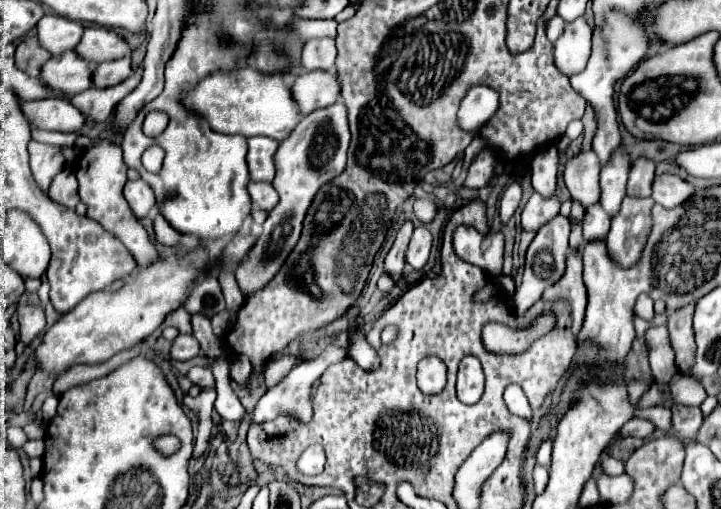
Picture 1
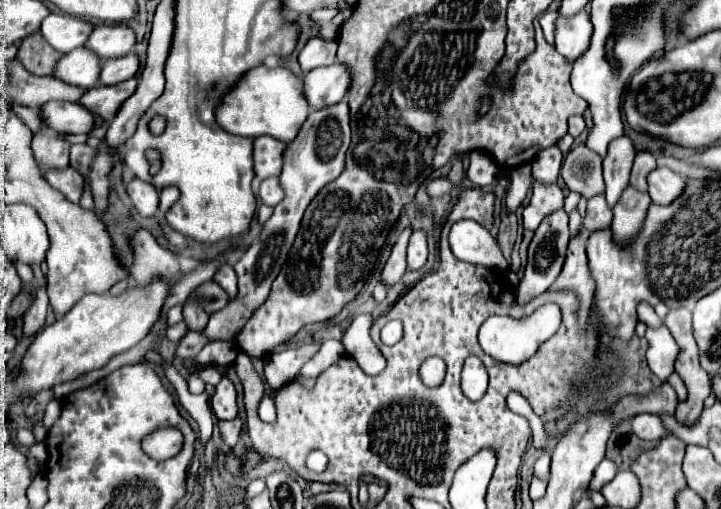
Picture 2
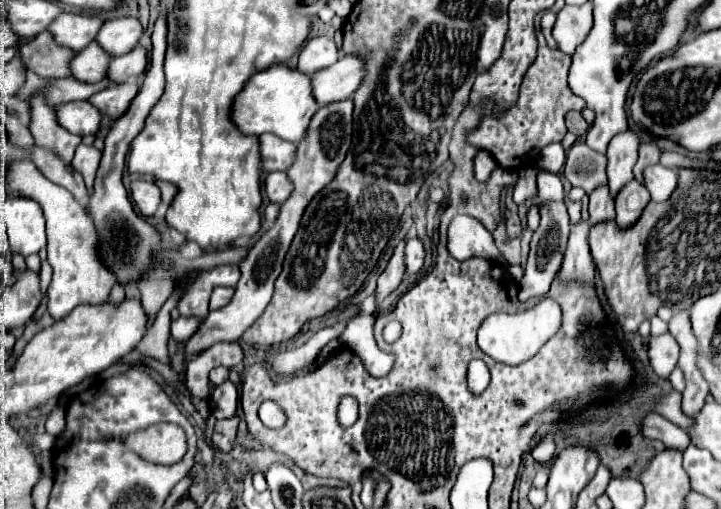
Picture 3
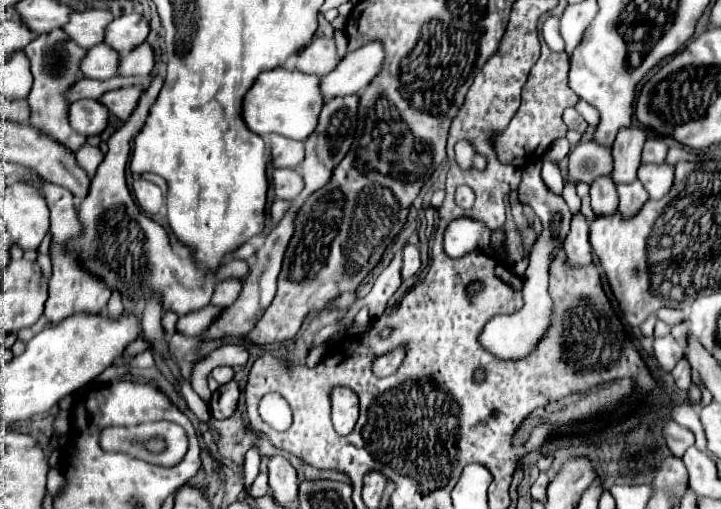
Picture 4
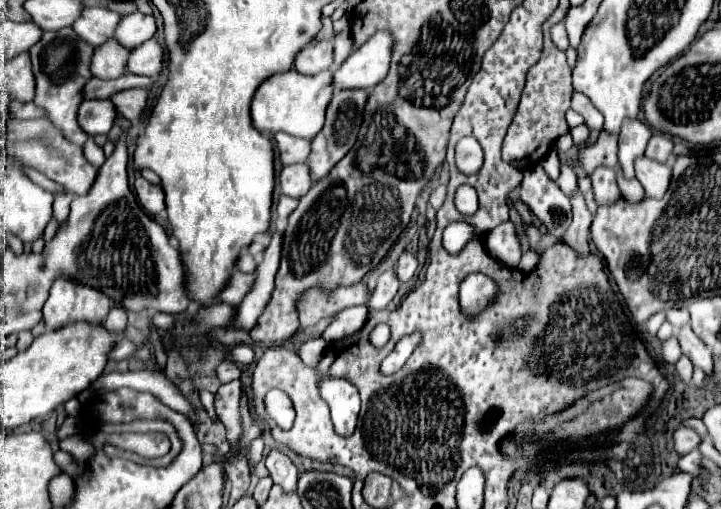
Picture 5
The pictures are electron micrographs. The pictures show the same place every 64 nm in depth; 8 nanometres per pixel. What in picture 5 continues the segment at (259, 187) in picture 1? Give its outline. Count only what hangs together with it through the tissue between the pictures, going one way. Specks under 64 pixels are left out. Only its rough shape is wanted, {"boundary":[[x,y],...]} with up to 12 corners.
{"boundary":[[306,162],[286,166],[280,174],[282,194],[304,196],[312,186]]}

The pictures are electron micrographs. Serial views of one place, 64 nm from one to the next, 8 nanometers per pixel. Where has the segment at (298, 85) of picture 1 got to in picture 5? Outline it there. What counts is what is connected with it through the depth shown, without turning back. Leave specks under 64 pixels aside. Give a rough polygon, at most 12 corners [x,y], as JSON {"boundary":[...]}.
{"boundary":[[376,32],[334,72],[334,88],[374,88],[394,38]]}

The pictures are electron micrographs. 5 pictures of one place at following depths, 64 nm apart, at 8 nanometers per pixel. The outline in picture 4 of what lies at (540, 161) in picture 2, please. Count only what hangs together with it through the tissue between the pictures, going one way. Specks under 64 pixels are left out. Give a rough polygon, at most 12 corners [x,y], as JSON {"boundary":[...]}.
{"boundary":[[568,138],[556,140],[548,158],[554,162],[562,160],[570,152]]}

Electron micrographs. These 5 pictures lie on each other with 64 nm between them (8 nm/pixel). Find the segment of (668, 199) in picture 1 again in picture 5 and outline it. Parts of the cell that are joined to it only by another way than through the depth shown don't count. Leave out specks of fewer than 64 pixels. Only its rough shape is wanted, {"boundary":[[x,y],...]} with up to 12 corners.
{"boundary":[[636,158],[636,178],[648,198],[662,198],[672,166]]}

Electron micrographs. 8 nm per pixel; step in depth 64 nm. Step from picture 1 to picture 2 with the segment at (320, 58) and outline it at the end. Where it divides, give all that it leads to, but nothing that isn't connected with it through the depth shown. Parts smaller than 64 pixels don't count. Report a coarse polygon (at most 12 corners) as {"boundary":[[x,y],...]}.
{"boundary":[[310,38],[298,62],[304,74],[336,62],[336,40]]}

